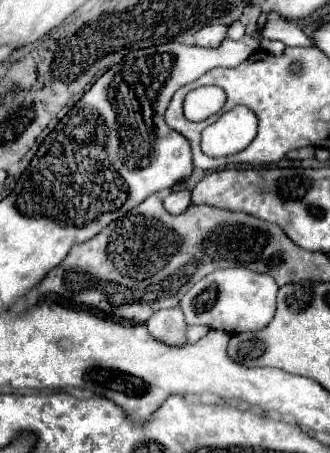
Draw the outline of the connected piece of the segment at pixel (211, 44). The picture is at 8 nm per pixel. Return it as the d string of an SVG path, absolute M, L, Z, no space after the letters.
M206 26L202 30L196 32L196 44L204 46L204 48L218 48L222 44L222 40L226 38L226 30L228 26Z

